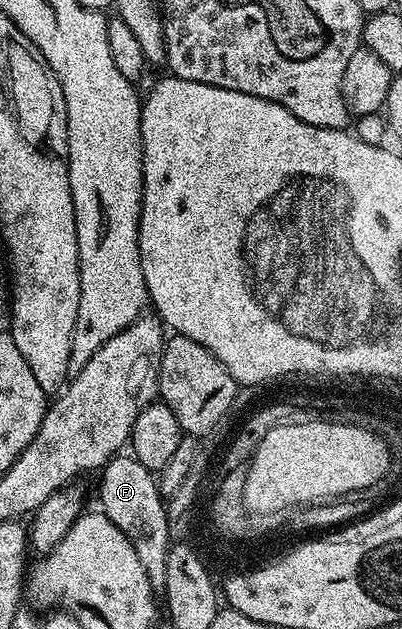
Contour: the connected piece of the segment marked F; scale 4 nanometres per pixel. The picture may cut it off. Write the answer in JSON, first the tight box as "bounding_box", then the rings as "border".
{"bounding_box":[99,454,171,595],"border":[[[118,454],[100,469],[99,476],[101,476],[100,511],[104,512],[111,522],[115,522],[115,526],[119,526],[123,534],[127,534],[131,546],[135,546],[135,554],[139,554],[139,562],[143,562],[143,570],[147,570],[147,578],[154,595],[164,595],[167,554],[171,547],[171,539],[168,532],[166,501],[161,495],[154,473],[141,465],[136,456]]]}

